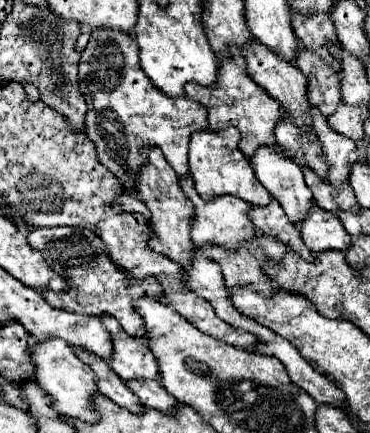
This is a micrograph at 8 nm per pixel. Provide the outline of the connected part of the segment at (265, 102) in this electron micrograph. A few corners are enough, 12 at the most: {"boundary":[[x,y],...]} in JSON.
{"boundary":[[241,51],[221,59],[219,85],[187,83],[209,129],[237,127],[251,159],[277,145],[283,109],[247,77]]}

